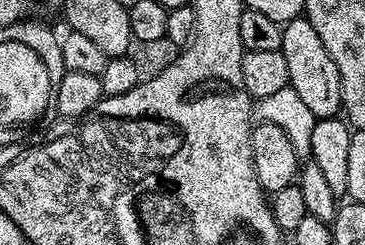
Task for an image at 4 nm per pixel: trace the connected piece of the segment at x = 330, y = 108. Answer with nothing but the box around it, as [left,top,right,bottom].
[279,17,342,118]

